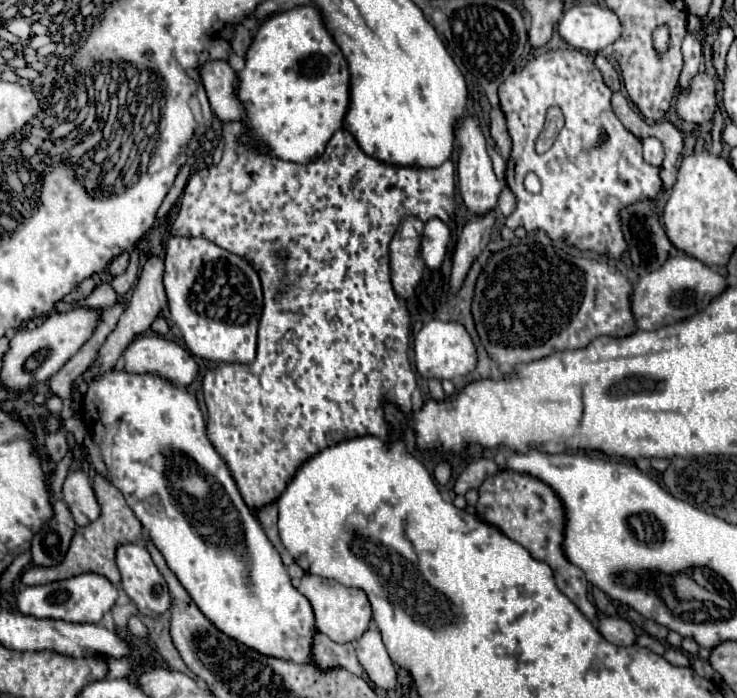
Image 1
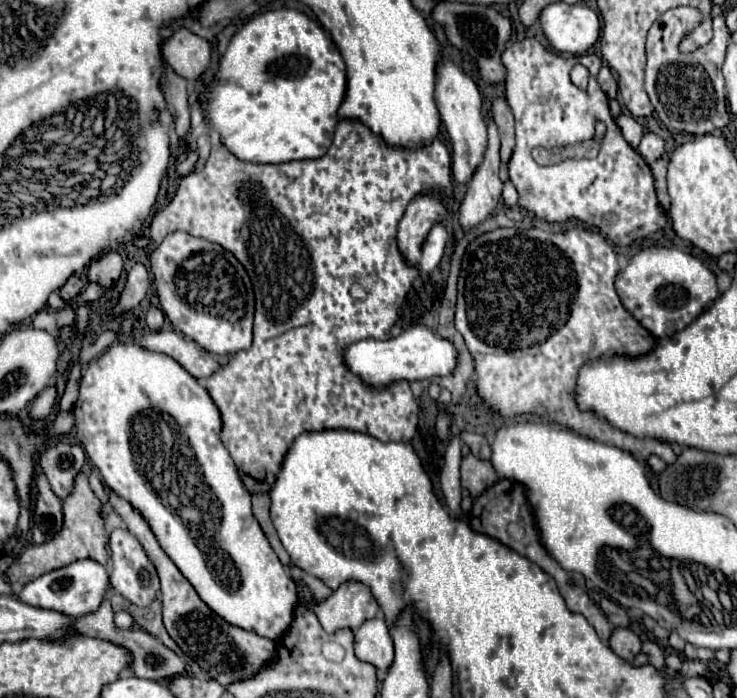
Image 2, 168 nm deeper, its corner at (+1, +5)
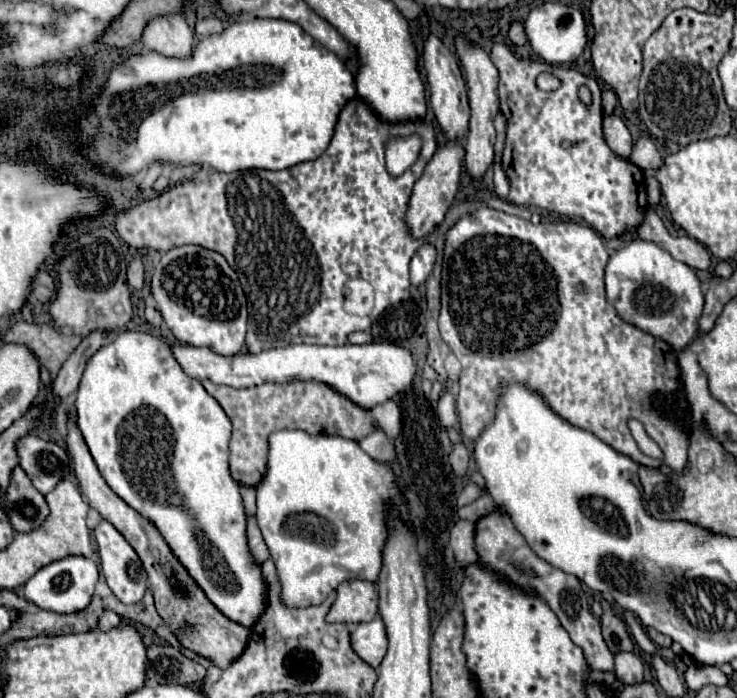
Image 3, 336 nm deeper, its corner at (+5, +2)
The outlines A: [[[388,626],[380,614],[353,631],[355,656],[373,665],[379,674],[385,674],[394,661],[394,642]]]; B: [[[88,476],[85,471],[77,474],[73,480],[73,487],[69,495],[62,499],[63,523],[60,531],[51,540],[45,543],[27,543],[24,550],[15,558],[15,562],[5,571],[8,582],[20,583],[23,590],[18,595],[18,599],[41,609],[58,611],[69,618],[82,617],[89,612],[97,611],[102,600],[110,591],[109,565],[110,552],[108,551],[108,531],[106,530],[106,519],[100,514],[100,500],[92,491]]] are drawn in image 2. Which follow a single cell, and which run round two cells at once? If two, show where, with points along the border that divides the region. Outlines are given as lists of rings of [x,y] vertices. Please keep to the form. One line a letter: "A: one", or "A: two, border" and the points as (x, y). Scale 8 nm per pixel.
A: one
B: two, border (106, 566), (92, 558), (80, 558), (44, 572), (23, 586)

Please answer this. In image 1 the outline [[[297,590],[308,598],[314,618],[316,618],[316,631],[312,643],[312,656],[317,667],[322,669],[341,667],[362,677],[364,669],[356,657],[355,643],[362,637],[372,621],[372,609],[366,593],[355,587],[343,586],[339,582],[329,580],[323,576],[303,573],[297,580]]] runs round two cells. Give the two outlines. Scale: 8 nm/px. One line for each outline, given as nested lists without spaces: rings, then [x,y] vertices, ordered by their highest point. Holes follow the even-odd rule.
[[[303,573],[301,579],[297,580],[296,587],[310,601],[312,610],[314,610],[314,618],[316,618],[316,631],[328,636],[337,644],[357,643],[371,624],[370,601],[360,588],[343,586],[323,576],[307,573]]]
[[[317,632],[312,643],[312,656],[317,667],[322,669],[341,667],[353,673],[355,676],[362,677],[364,669],[356,657],[355,645],[353,643],[337,644]]]

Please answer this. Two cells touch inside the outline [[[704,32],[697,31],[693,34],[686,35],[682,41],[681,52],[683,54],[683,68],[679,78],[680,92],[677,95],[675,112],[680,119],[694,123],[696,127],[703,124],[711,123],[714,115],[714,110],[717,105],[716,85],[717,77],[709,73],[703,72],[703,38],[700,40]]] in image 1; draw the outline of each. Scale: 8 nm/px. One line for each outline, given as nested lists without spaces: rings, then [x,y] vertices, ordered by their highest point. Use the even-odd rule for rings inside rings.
[[[697,31],[686,35],[682,41],[683,68],[679,78],[679,88],[681,91],[687,91],[690,83],[692,83],[692,79],[696,77],[698,72],[703,70],[703,38],[700,40],[700,36],[703,34],[704,32]]]
[[[702,71],[692,79],[687,91],[677,95],[675,112],[680,119],[694,123],[696,127],[711,123],[717,105],[717,77]]]

